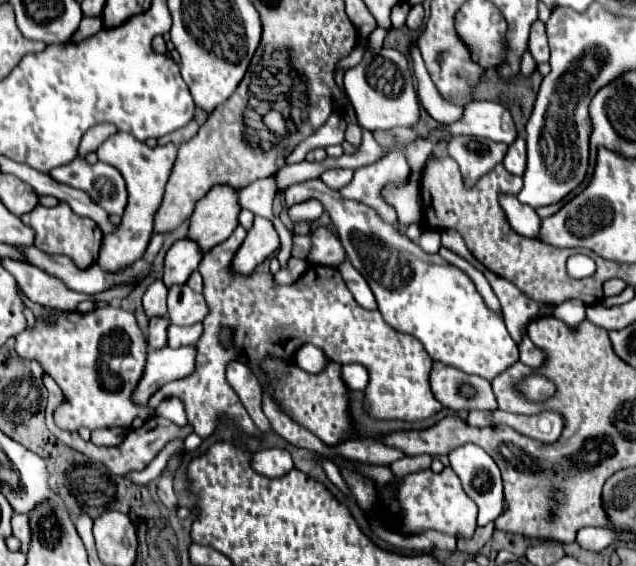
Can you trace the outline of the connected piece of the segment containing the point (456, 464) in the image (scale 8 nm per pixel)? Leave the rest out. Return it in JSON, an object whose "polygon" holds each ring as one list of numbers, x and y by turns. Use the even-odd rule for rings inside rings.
{"polygon":[[464,444,450,452,450,466,462,482,464,492,476,502,478,506,478,526,494,522,504,512,504,488,502,478,496,462,476,444]]}

